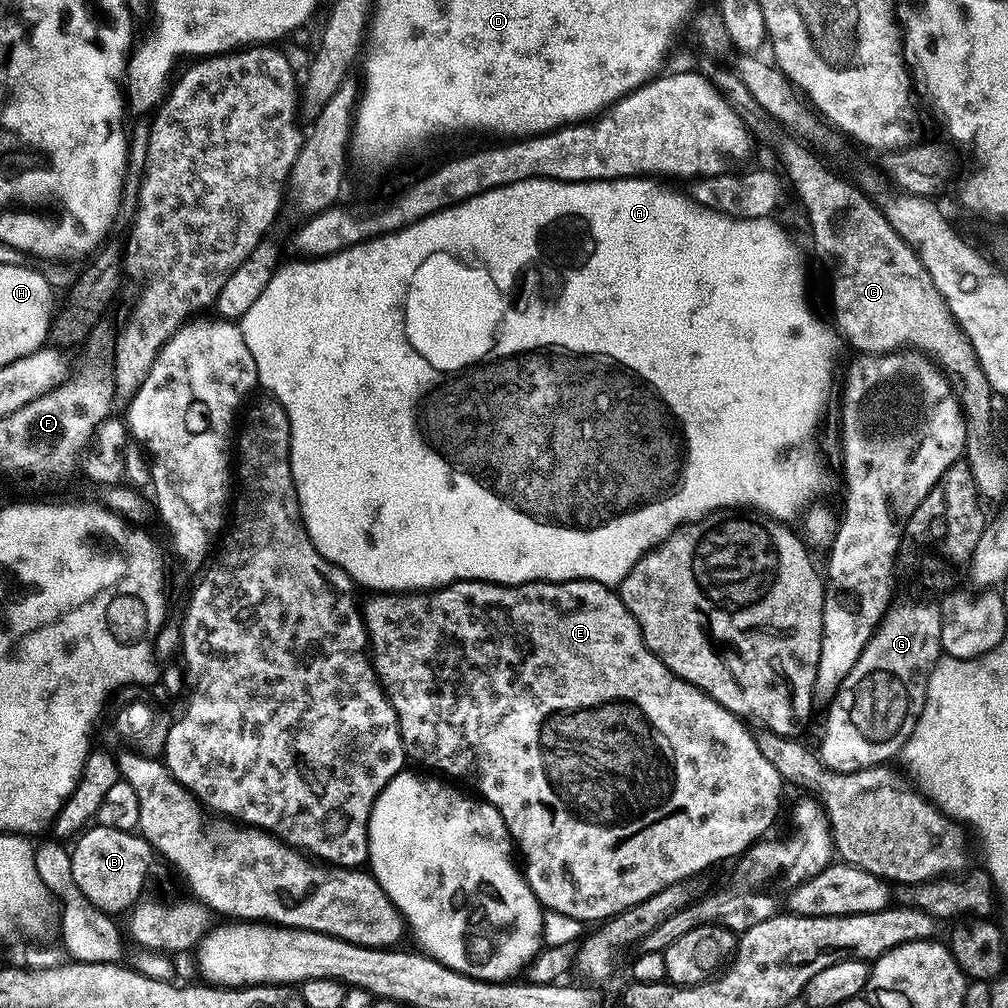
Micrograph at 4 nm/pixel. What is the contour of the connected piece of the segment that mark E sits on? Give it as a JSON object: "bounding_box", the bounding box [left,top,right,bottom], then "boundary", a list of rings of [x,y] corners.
{"bounding_box":[362,580,782,922],"boundary":[[[455,580],[452,584],[446,584],[431,590],[409,590],[406,592],[378,592],[369,595],[369,600],[362,604],[362,617],[364,619],[364,629],[368,632],[368,648],[370,649],[370,659],[372,669],[376,671],[376,679],[380,682],[380,687],[388,696],[390,706],[394,708],[394,714],[398,718],[400,727],[400,737],[404,743],[404,751],[409,761],[417,760],[420,764],[425,764],[428,769],[436,774],[443,774],[453,781],[461,782],[465,780],[468,784],[473,784],[479,793],[488,803],[494,805],[498,814],[502,814],[502,822],[506,822],[508,835],[518,852],[524,855],[523,874],[528,885],[532,888],[532,893],[538,897],[541,905],[547,911],[558,914],[569,915],[570,918],[583,922],[596,920],[603,922],[618,915],[622,910],[650,898],[650,894],[658,894],[666,886],[670,886],[679,880],[688,880],[692,876],[699,876],[707,873],[707,868],[711,864],[716,864],[719,860],[731,861],[739,858],[757,843],[765,835],[764,832],[776,820],[776,815],[780,812],[780,788],[782,781],[778,770],[762,758],[762,750],[758,750],[755,735],[750,731],[741,717],[736,716],[730,710],[726,710],[714,698],[710,698],[701,688],[695,688],[690,682],[678,678],[672,671],[657,658],[646,646],[642,638],[642,630],[638,622],[626,610],[626,606],[620,601],[619,595],[609,585],[599,584],[593,580],[531,580],[528,584],[491,584],[488,580]]]}

